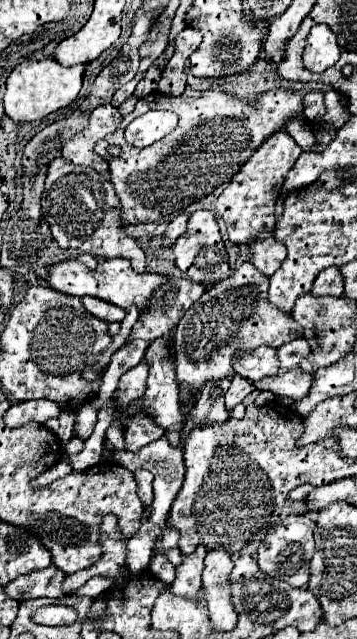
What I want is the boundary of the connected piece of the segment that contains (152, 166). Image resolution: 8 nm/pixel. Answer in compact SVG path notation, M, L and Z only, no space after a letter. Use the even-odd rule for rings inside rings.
M278 87L256 97L258 101L244 101L234 95L208 89L202 91L200 97L166 97L152 93L140 99L138 103L142 105L138 105L134 113L142 115L148 109L168 109L178 113L180 121L172 133L144 149L132 147L124 141L126 121L122 121L112 135L96 143L94 151L104 155L110 163L110 181L122 203L122 223L158 221L164 215L186 209L222 183L230 181L272 133L286 129L290 119L304 119L298 91ZM146 103L150 103L150 107ZM108 145L118 145L122 149L120 155L110 155Z

